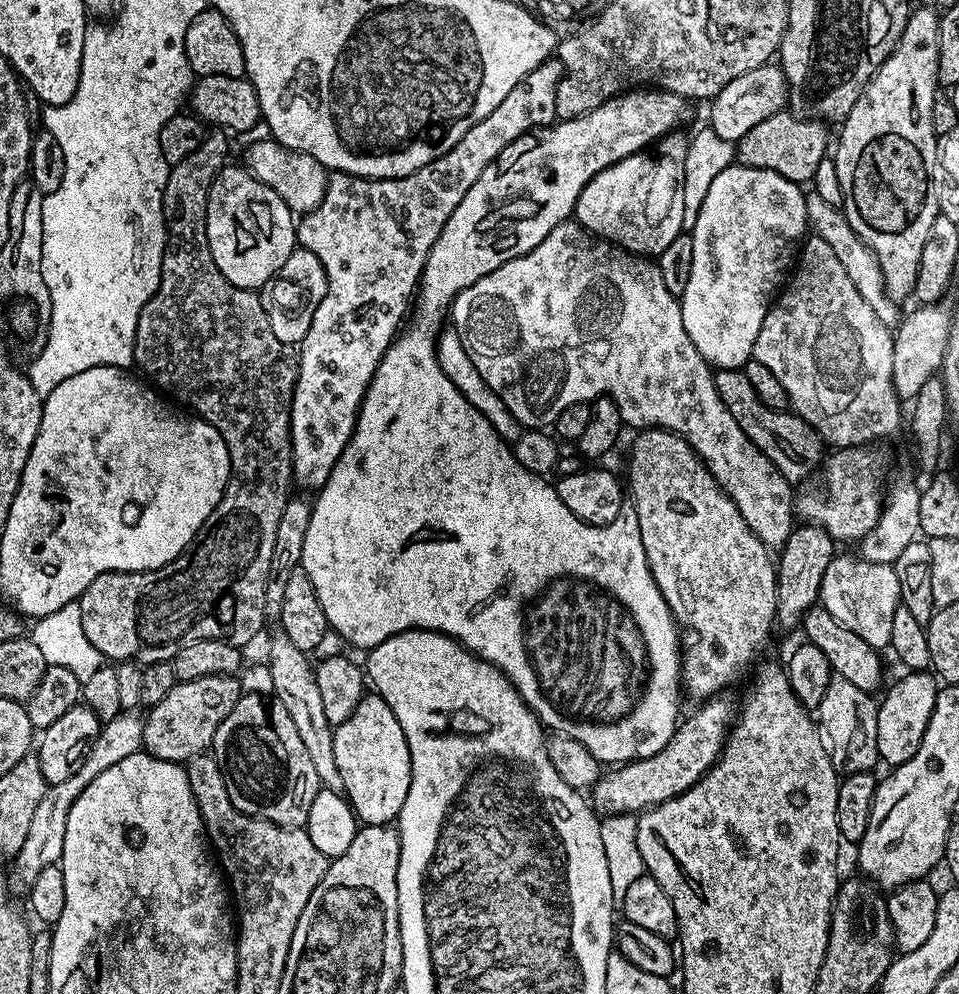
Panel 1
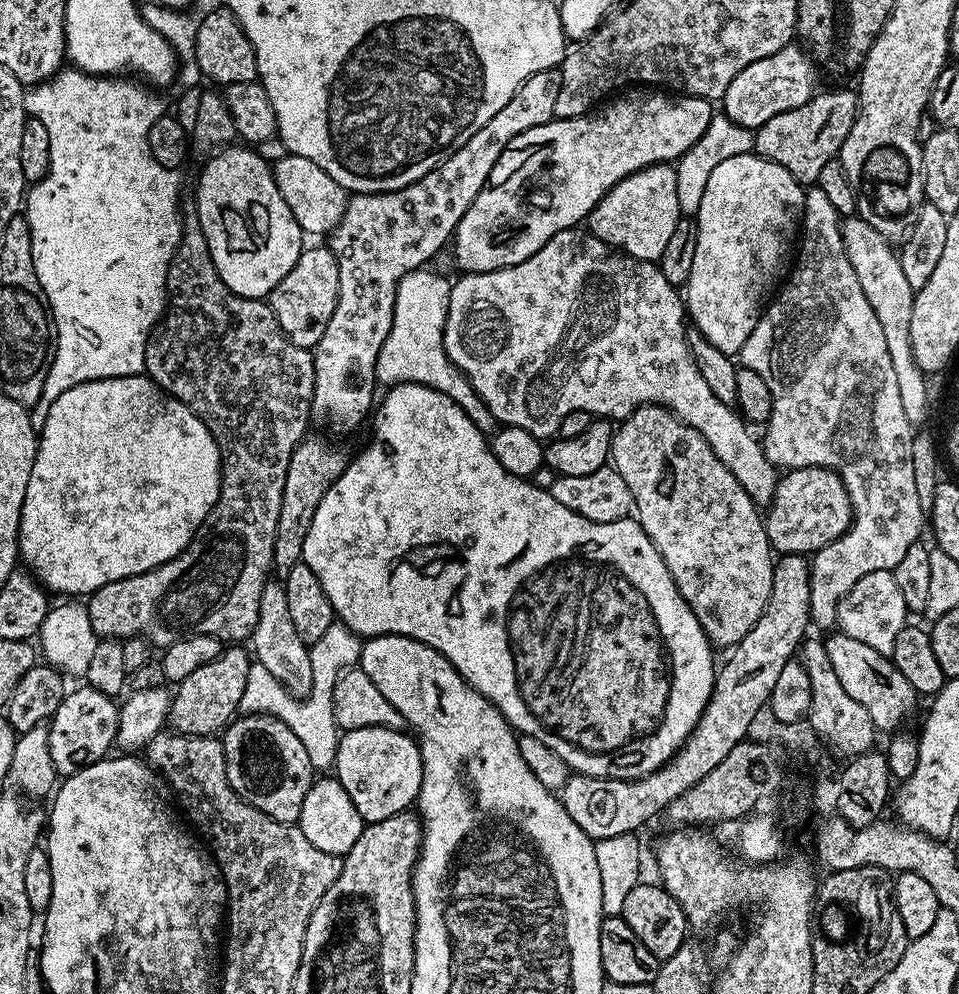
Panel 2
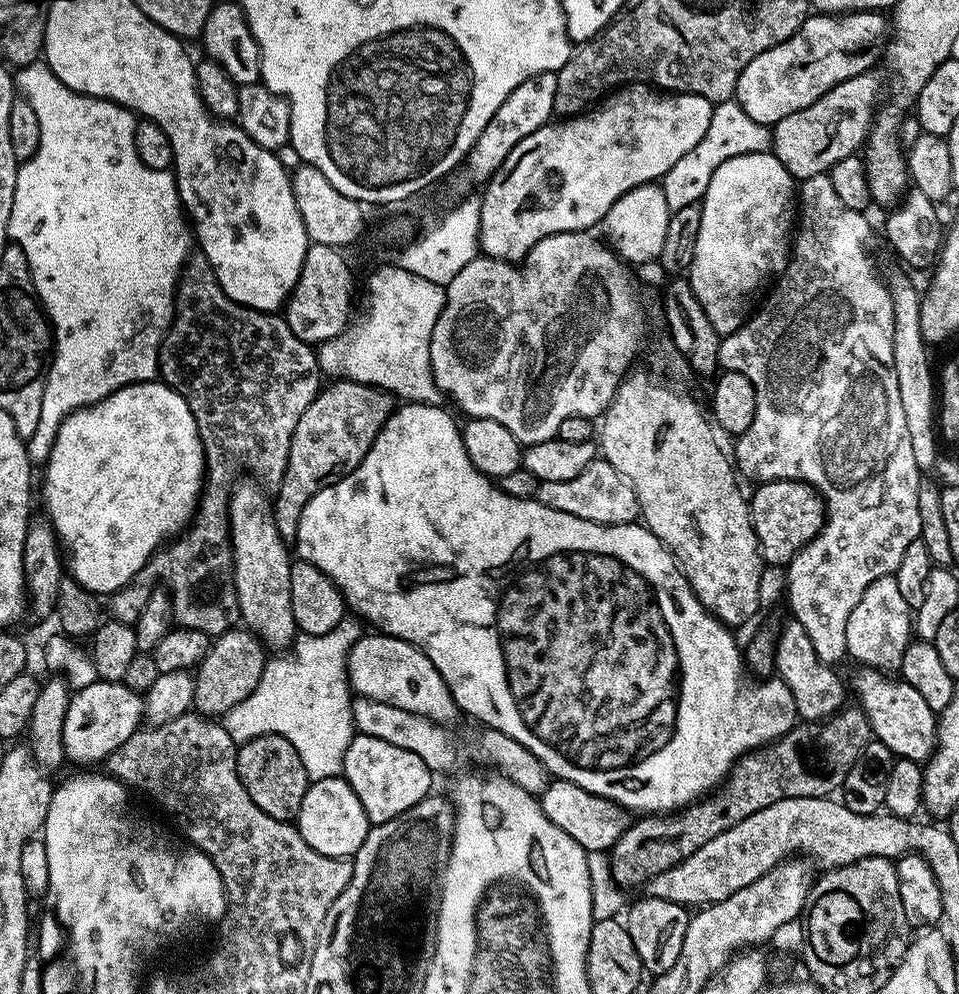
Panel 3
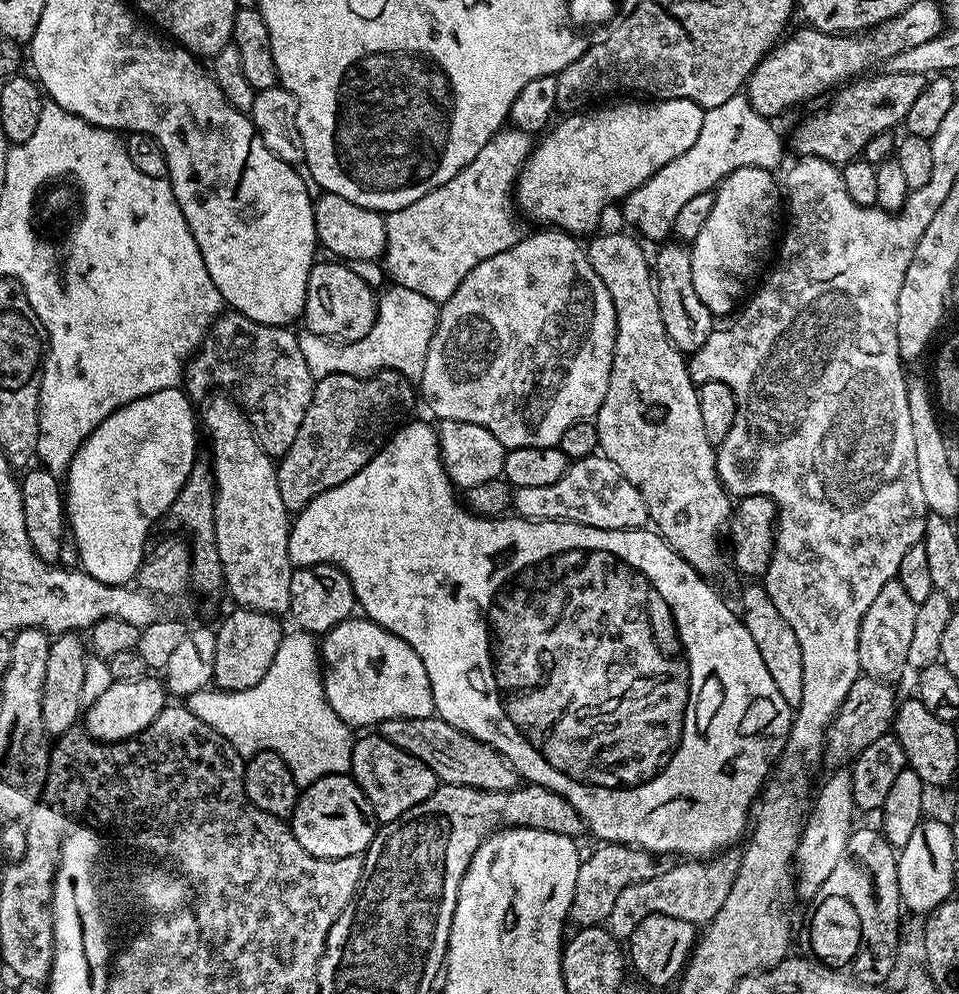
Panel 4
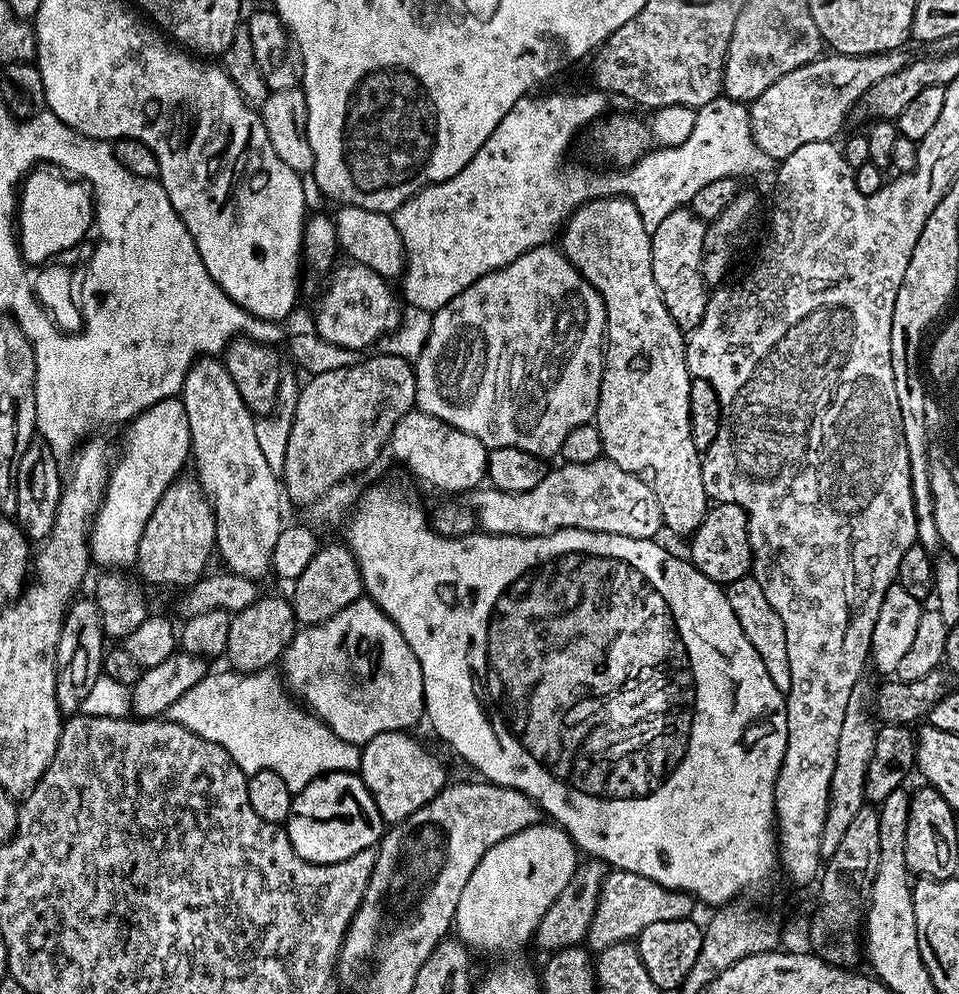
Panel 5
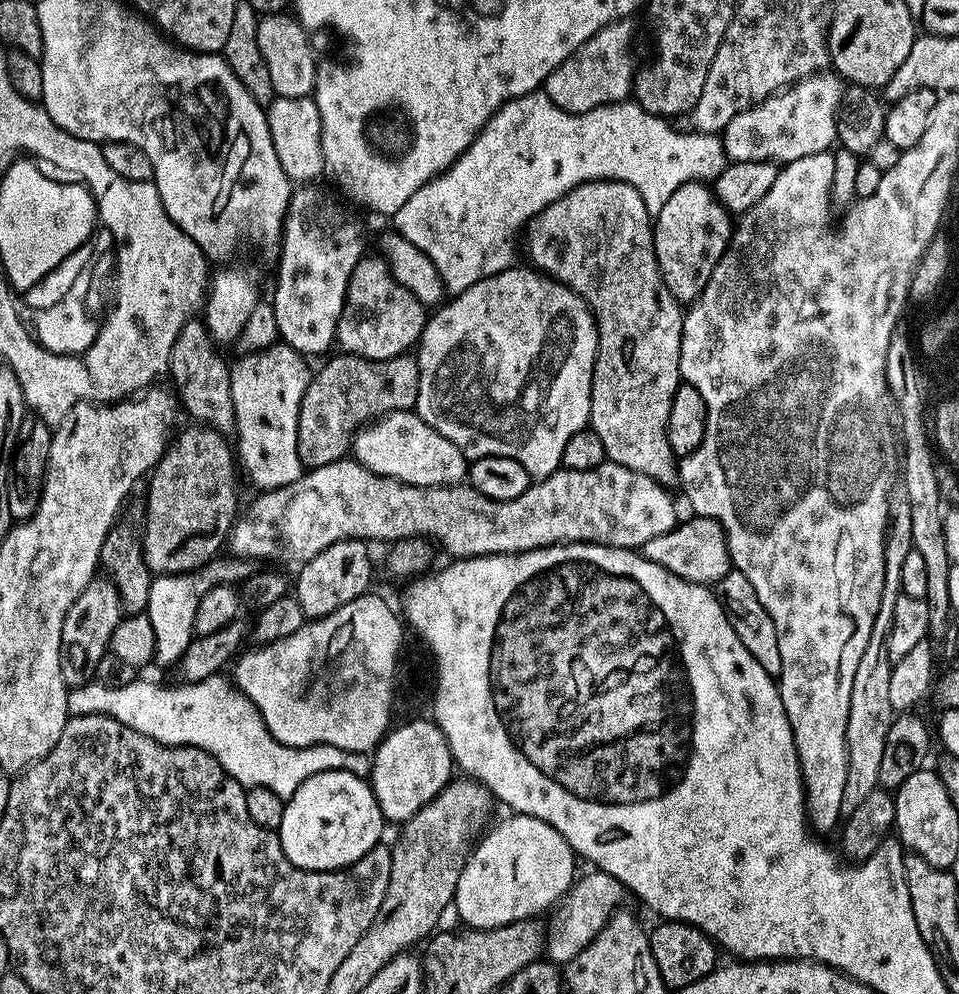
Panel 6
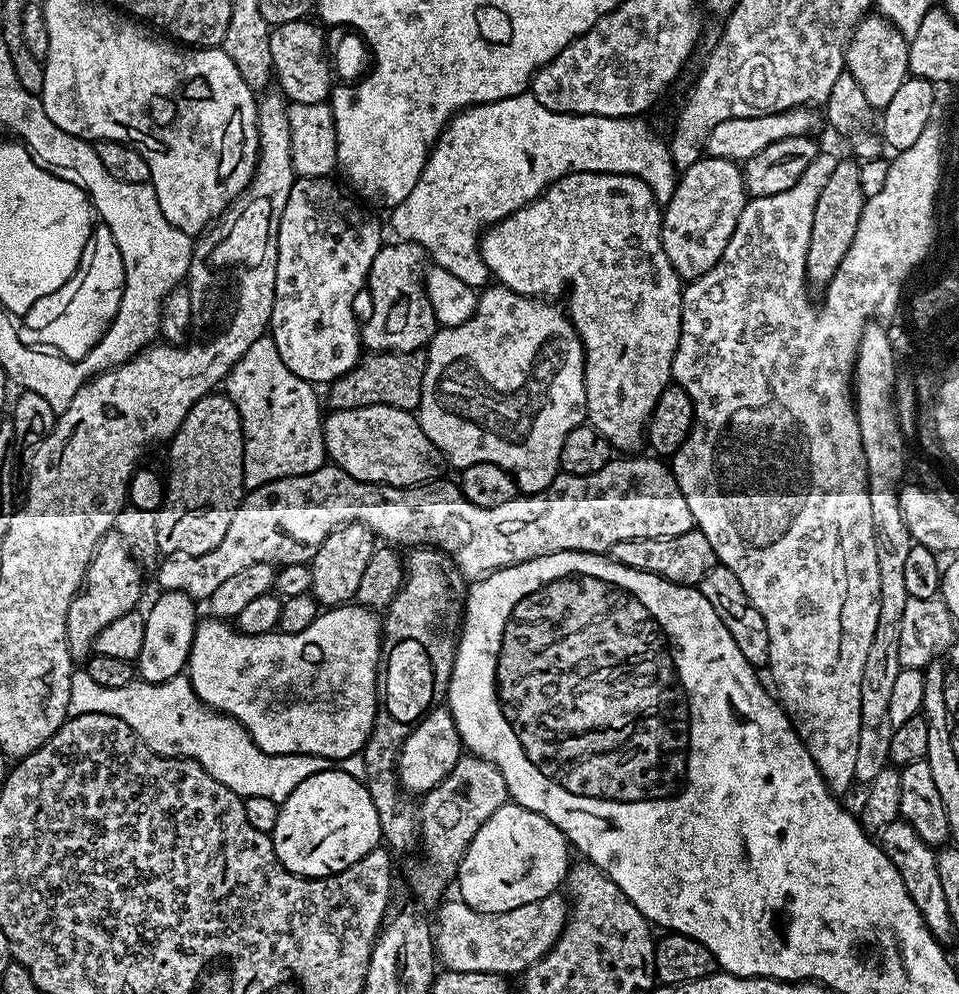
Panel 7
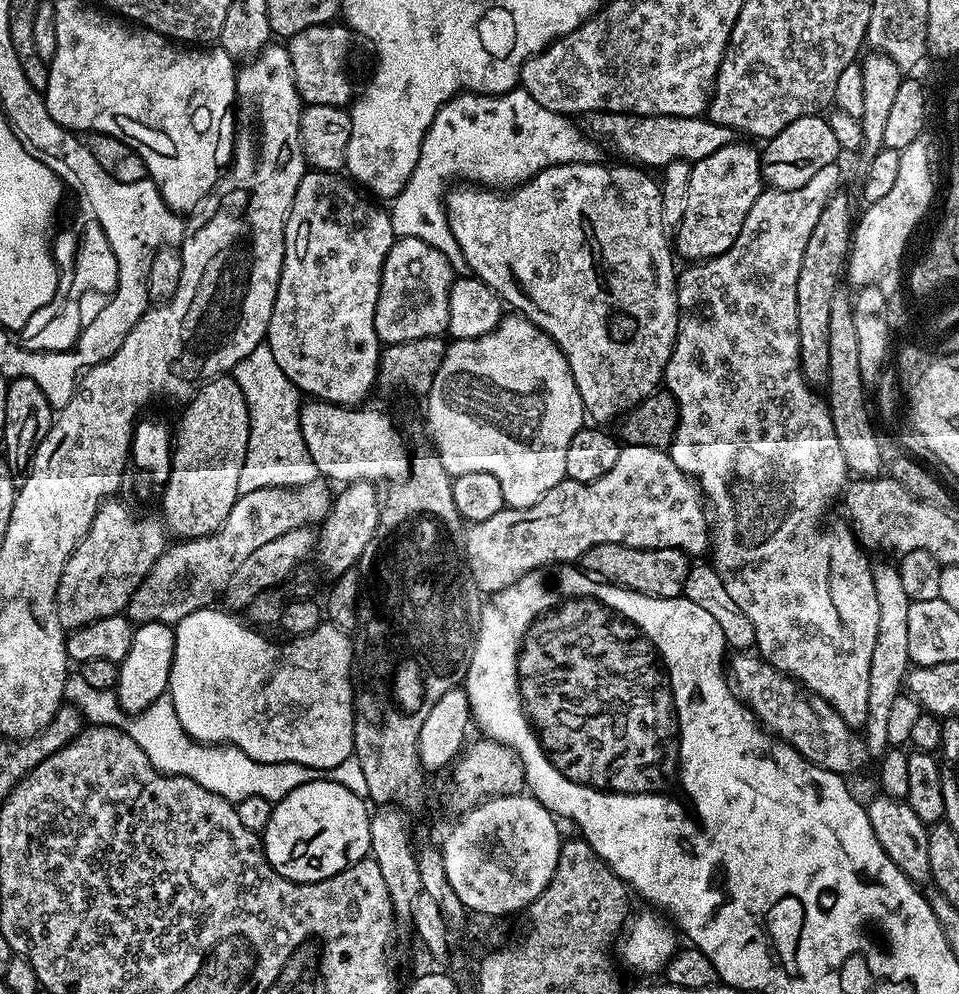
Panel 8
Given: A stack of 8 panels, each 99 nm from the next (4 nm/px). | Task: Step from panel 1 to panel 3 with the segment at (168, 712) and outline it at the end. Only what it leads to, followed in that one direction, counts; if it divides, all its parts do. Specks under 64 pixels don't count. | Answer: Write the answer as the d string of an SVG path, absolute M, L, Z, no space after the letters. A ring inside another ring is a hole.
M233 626L209 643L208 652L195 669L194 708L205 718L220 718L258 686L266 663L265 645L243 626Z

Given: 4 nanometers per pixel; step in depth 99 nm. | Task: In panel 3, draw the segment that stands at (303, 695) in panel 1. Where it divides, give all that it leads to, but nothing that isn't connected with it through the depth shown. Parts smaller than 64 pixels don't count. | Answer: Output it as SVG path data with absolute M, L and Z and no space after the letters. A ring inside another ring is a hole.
M241 479L233 487L228 498L228 531L232 537L234 582L240 607L239 619L242 621L243 627L254 633L260 643L269 649L288 650L291 649L292 642L298 635L298 629L294 622L294 609L290 606L290 570L294 560L293 557L288 557L289 545L280 537L278 526L272 517L272 505L273 501L270 499L269 493L255 479Z

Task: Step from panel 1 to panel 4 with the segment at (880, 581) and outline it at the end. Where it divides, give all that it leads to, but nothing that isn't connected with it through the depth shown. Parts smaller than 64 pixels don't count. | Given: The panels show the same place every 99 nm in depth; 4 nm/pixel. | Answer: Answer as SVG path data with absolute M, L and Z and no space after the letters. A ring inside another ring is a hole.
M891 580L882 586L878 598L874 598L866 610L858 634L858 662L863 675L890 685L895 685L896 680L903 678L908 668L906 654L910 651L910 641L914 635L916 606L910 602L906 590L902 590L899 580Z

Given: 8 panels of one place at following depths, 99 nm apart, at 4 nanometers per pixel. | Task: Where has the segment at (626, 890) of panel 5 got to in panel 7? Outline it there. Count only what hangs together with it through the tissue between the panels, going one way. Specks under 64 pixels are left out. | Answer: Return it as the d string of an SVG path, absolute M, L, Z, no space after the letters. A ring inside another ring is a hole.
M553 894L538 898L538 902L526 902L526 906L514 906L514 910L505 912L479 912L459 898L445 899L439 905L440 917L436 924L434 920L434 943L439 963L450 972L493 972L509 978L515 977L515 972L527 972L528 967L542 959L564 933L564 925L568 923L570 915L570 904L561 896Z

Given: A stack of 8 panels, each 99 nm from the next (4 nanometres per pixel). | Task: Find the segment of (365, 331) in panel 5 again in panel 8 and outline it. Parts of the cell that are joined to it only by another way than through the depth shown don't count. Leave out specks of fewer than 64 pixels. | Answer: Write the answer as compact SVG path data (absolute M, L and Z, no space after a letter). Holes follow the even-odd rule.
M416 236L393 239L382 266L374 330L381 345L401 344L418 338L443 337L448 331L450 290L454 279L451 262L434 246Z

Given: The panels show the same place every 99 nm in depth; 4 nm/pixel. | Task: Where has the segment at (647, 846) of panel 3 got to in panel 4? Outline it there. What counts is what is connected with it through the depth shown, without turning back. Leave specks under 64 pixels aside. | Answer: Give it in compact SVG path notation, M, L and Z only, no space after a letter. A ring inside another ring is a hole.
M860 675L850 686L850 694L846 694L846 702L837 710L836 716L830 722L830 726L824 735L823 763L829 764L829 769L836 770L855 760L856 755L870 742L889 735L893 731L896 722L897 689L890 684L883 684L869 676ZM600 842L595 846L597 848L593 850L592 856L585 855L581 859L578 882L574 886L570 920L580 928L603 925L610 910L614 910L614 902L618 902L618 894L622 894L626 886L634 886L634 882L646 882L646 878L658 878L658 874L671 868L674 863L671 855L653 854L630 844Z

